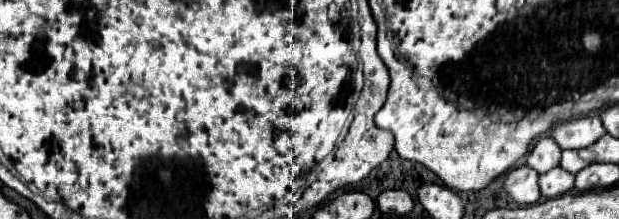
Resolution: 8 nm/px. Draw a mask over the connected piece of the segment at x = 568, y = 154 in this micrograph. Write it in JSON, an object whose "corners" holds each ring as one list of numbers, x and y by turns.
{"corners":[[564,151,562,153,562,161,560,161,560,167,570,171,570,173,578,173,580,169,584,169,588,163,578,155,578,151]]}

